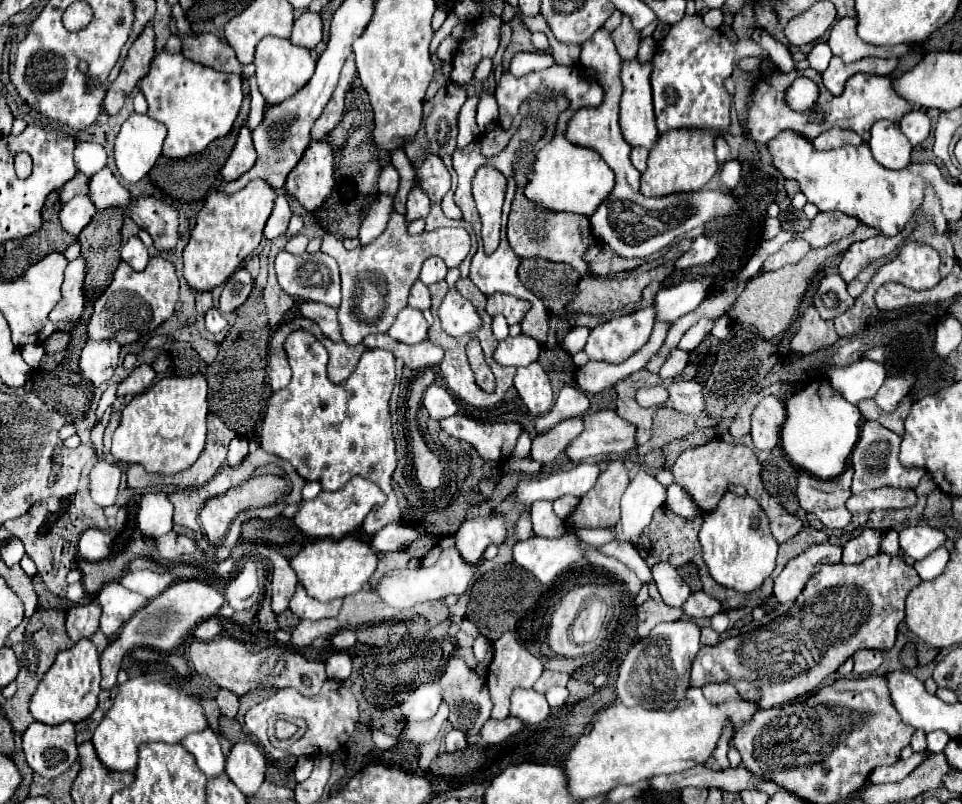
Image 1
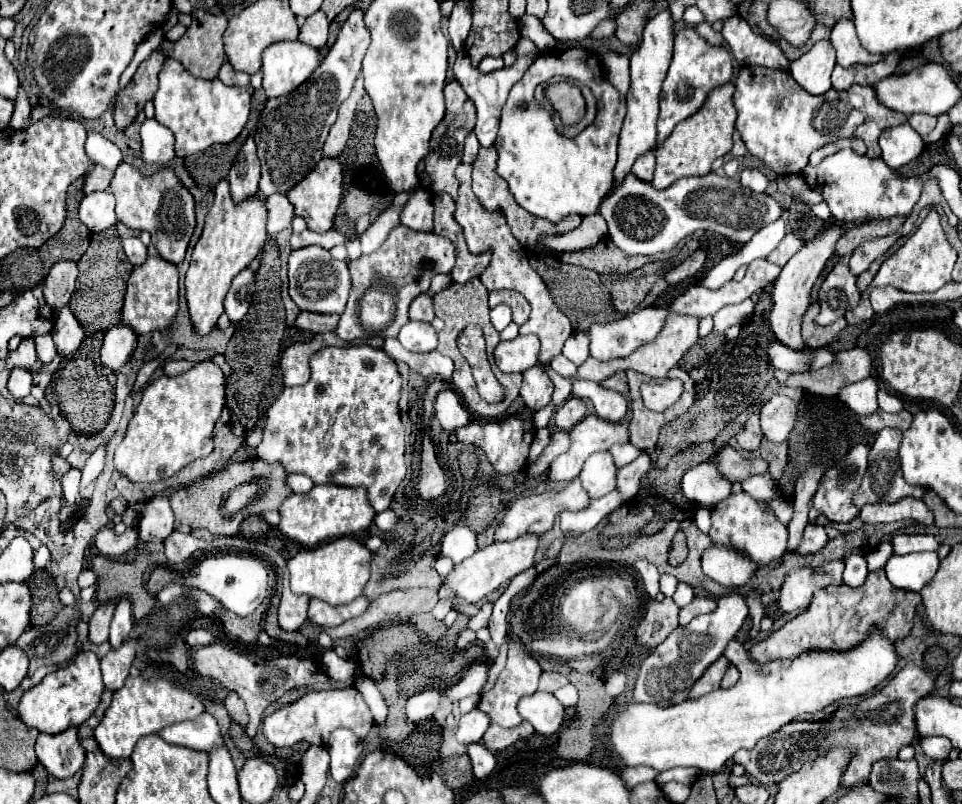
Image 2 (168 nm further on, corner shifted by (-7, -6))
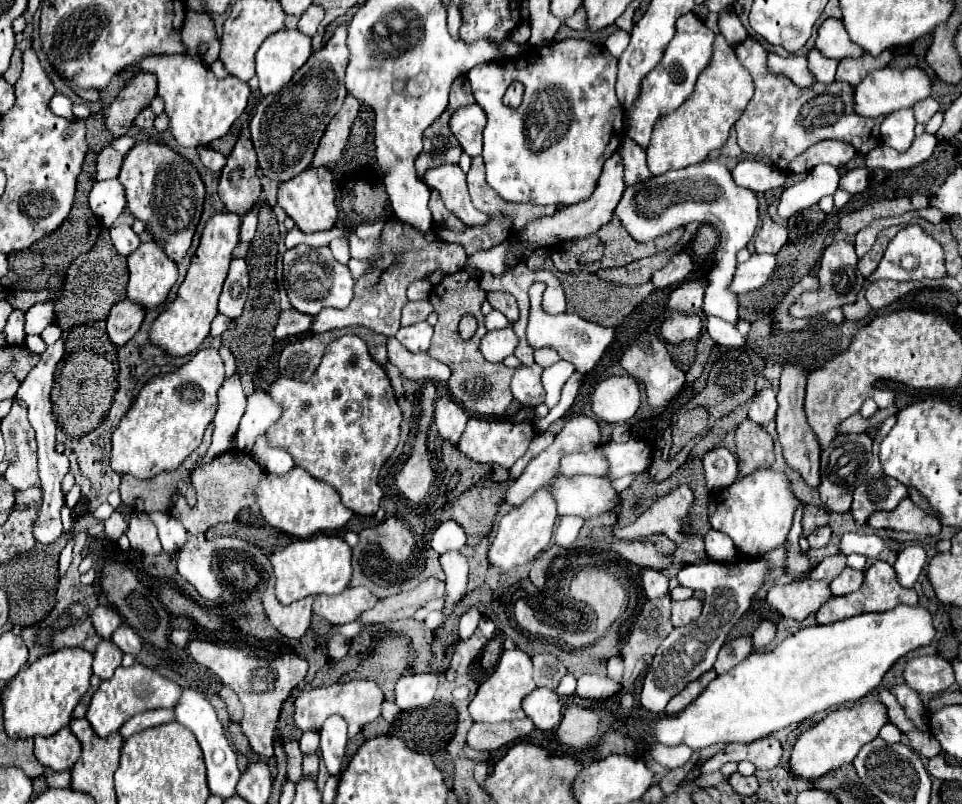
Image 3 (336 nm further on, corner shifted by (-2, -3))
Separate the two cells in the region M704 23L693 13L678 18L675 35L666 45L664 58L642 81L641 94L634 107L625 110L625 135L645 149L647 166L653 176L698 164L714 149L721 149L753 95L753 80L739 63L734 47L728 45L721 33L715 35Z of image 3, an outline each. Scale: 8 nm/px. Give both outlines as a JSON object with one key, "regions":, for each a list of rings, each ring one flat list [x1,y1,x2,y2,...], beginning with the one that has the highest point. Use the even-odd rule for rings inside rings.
{"regions":[[[693,13,678,18,675,35,666,45,664,58,653,72,647,73,645,80,642,81,641,94,634,103,634,107,625,110,625,135,641,148,648,147,657,123,677,111,682,103,689,99,694,92,698,77,711,64,715,34,704,23]],[[721,33,716,34,713,59,698,77,694,92,677,111,667,115,654,127,650,143,645,148,647,166,653,176,698,164,706,160,714,149,721,149,728,141,735,122,744,113,753,90,750,73,739,63,734,47,728,45]]]}

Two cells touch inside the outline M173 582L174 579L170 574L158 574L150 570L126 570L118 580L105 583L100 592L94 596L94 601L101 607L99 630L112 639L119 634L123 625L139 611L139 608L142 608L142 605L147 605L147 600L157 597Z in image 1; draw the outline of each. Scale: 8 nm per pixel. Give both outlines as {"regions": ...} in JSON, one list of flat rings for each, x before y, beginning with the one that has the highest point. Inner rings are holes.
{"regions":[[[126,570,117,582,150,600,169,588,174,579,170,574,158,574,150,570]],[[117,580,105,583,94,596,94,601,101,607,99,630,109,639,119,634,123,625,142,608,142,605,147,605,144,596,128,590]]]}

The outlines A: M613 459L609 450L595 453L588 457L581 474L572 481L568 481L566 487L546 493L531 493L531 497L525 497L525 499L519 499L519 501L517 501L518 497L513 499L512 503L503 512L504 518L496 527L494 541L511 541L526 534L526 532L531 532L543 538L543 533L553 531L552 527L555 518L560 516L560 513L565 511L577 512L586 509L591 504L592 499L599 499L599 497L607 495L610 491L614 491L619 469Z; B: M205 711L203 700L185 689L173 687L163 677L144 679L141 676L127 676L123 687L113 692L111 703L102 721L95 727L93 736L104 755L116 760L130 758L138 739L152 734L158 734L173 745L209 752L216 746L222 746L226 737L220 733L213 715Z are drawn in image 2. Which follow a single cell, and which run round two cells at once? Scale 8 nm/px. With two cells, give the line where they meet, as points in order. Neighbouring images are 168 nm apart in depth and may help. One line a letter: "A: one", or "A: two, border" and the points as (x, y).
A: two, border (578, 475), (579, 481), (591, 499)
B: two, border (204, 712), (195, 718), (174, 722), (165, 726), (157, 733)

